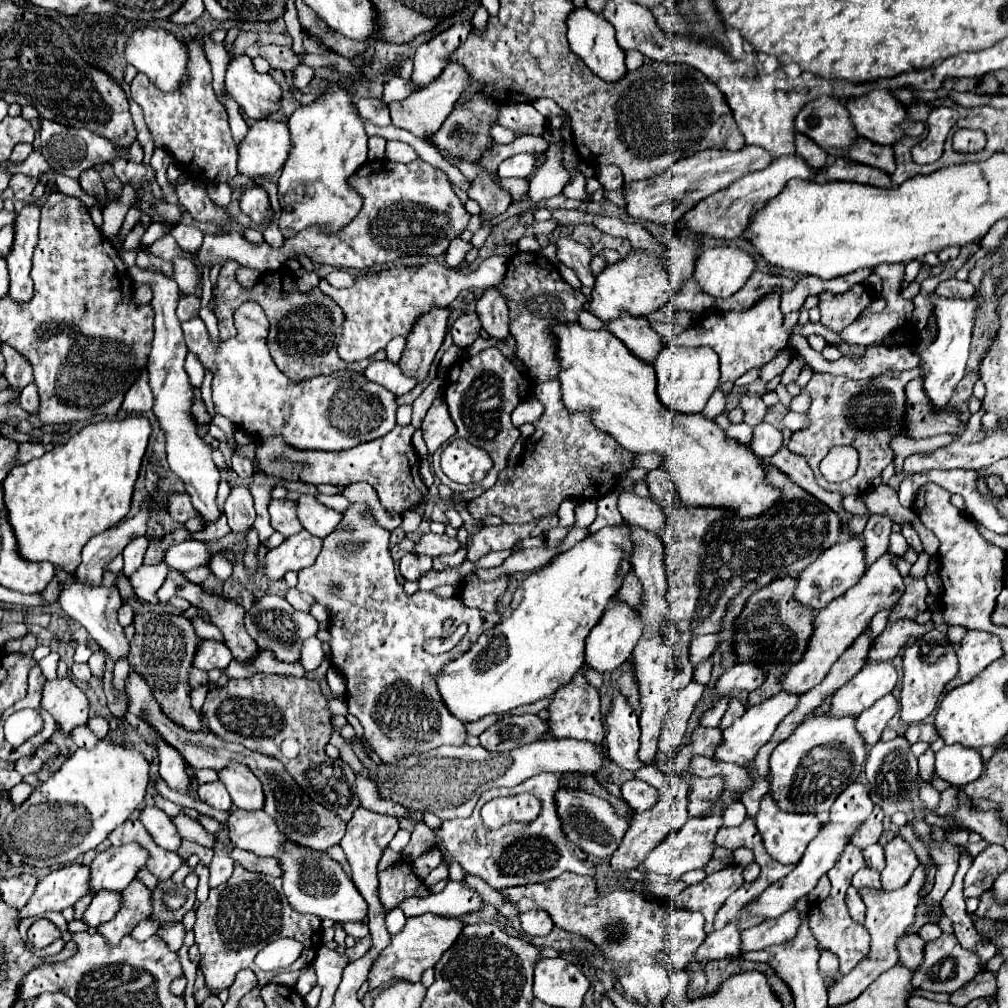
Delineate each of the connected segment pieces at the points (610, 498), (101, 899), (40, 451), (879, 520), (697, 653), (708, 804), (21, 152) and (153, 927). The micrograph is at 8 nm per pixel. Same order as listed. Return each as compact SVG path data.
M613 490L613 492L609 492L607 496L603 496L603 498L597 502L597 518L595 518L595 522L589 526L589 534L597 532L597 530L601 530L601 528L605 528L605 526L613 526L613 524L621 524L621 522L623 522L621 514L619 514L619 510L617 510L617 504L615 504L617 498L619 498L619 494L617 494L617 490Z
M101 890L93 896L91 904L87 906L85 914L83 914L83 922L89 928L97 928L103 922L109 922L117 910L121 906L121 894L119 892L109 892L109 890Z
M23 442L19 444L19 462L31 462L33 458L41 458L45 454L45 448L41 444L31 444L31 442Z
M871 514L863 540L865 540L865 564L873 564L873 560L881 558L889 550L889 534L891 534L891 518L889 516L879 516Z
M707 634L707 636L695 636L691 642L691 662L699 664L701 660L709 658L715 648L719 648L721 638L717 634Z
M693 778L689 780L689 816L707 816L723 790L723 778Z
M20 143L15 146L12 154L9 157L11 162L21 162L25 160L33 151L33 145L29 143Z
M147 918L147 920L143 920L143 922L137 924L137 928L131 932L131 938L137 940L137 942L143 942L143 940L151 938L155 932L157 932L157 922L151 920L151 918Z

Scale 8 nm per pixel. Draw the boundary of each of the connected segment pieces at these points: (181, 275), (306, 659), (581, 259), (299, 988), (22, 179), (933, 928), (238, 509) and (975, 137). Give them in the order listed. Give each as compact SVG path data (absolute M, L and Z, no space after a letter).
M179 258L179 260L173 260L175 264L175 278L177 278L177 284L183 292L189 292L193 294L201 276L197 274L197 268L193 266L191 260L185 260L185 258Z
M311 638L305 642L303 646L303 652L301 652L301 666L311 672L311 670L317 670L321 666L325 658L325 652L323 652L323 646L317 638Z
M557 238L553 244L557 246L557 258L561 260L561 264L571 268L583 286L591 288L595 284L595 276L589 266L593 258L589 248L575 242L573 238Z
M310 964L301 974L296 986L295 991L302 997L307 995L313 987L317 984L317 977L313 966Z
M15 174L9 182L9 188L15 192L17 200L27 200L33 192L33 188L37 186L39 178L31 178L31 176L25 176L25 174Z
M929 922L929 924L925 924L925 926L923 926L923 930L919 932L919 936L921 936L925 942L929 942L929 940L937 940L941 934L943 934L943 932L941 932L941 928L939 928L937 924L931 924L931 922Z
M235 484L225 500L223 512L233 532L247 532L255 520L255 508L253 508L253 498L249 494L249 488L243 484Z
M957 130L953 136L955 152L977 152L981 150L981 132L979 130Z

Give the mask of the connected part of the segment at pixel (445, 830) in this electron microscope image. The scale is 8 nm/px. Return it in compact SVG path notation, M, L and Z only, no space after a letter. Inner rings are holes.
M537 774L515 788L493 788L481 794L473 814L465 820L447 820L437 832L437 844L445 846L453 860L469 874L483 878L491 888L503 890L509 886L523 886L533 882L545 882L561 876L563 872L575 872L581 876L595 876L595 866L587 860L587 854L571 844L561 830L561 820L555 808L555 794L559 790L559 774ZM513 794L533 794L541 800L543 808L537 820L531 824L505 824L491 830L483 824L479 810L489 800Z

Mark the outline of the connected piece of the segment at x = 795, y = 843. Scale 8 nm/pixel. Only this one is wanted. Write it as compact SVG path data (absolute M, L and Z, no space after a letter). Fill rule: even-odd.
M765 796L761 802L761 810L755 818L757 830L763 838L763 846L767 850L767 854L781 862L781 864L797 864L807 848L807 844L817 836L821 824L817 820L817 816L811 814L791 814L791 812L783 812L777 808L777 804L771 800L771 796Z

